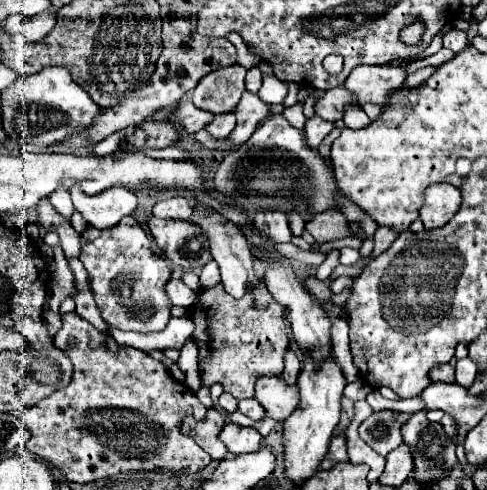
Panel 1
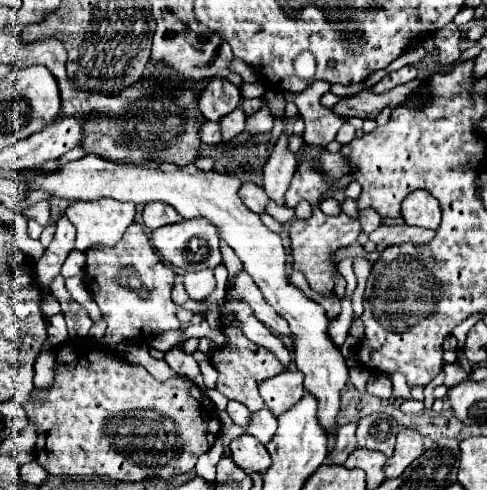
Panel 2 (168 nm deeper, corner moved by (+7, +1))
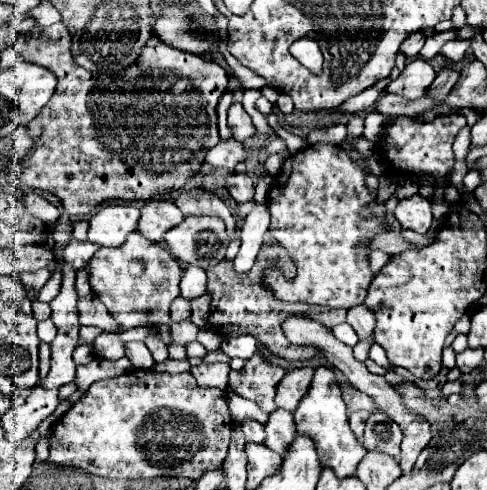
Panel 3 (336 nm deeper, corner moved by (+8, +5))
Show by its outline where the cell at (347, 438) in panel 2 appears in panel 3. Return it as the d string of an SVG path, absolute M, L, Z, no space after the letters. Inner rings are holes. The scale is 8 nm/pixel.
M366 410L352 412L352 414L348 416L348 418L350 418L350 428L352 428L352 432L354 432L354 436L356 436L358 440L362 440L362 432L364 432L364 424L366 424L368 416L370 416L370 412L366 412Z

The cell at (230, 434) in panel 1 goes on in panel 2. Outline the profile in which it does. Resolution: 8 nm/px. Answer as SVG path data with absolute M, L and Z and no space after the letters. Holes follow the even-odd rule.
M243 434L237 440L231 442L231 450L233 450L233 462L243 468L247 474L253 472L267 472L271 466L271 456L267 452L267 448L253 436Z

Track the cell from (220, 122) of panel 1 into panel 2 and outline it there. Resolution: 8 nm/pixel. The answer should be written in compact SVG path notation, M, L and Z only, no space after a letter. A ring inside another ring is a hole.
M235 108L229 116L225 116L225 120L221 120L221 134L223 134L223 142L233 140L237 134L241 134L245 130L245 112L241 108Z

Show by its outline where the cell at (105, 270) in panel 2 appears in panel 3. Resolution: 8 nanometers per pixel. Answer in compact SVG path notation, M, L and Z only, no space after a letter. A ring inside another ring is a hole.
M130 232L128 240L120 248L100 248L96 256L90 260L90 286L92 292L106 304L112 318L120 324L116 332L102 332L94 344L94 356L106 360L118 360L124 356L124 342L122 332L138 328L138 326L152 326L152 324L168 324L170 328L171 344L167 347L168 359L188 360L186 358L186 344L196 340L198 328L190 322L172 322L170 320L170 302L180 294L180 266L172 260L170 252L164 250L160 244L146 240L140 232Z

